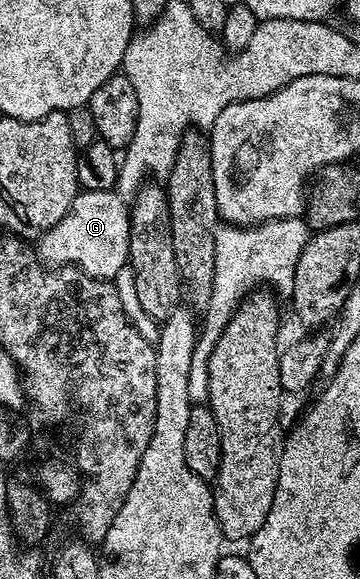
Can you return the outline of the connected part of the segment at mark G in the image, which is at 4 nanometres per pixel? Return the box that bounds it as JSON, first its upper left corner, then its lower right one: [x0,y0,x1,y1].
[38,190,131,281]

